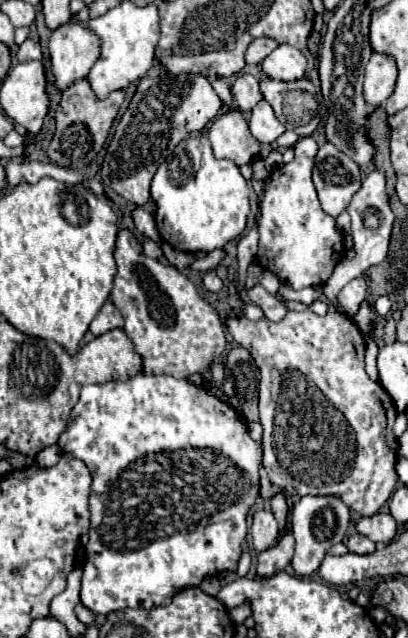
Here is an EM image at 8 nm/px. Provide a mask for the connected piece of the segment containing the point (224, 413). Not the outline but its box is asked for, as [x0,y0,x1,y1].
[59,374,263,616]

